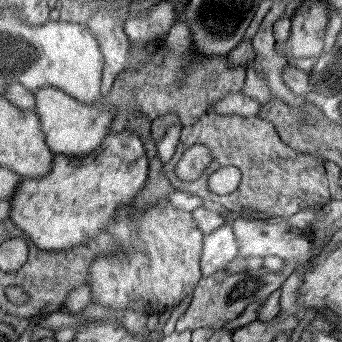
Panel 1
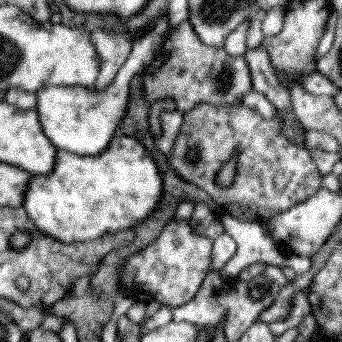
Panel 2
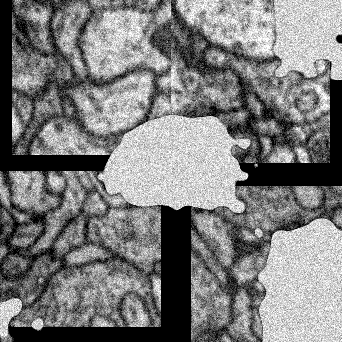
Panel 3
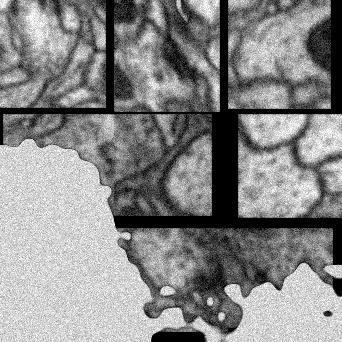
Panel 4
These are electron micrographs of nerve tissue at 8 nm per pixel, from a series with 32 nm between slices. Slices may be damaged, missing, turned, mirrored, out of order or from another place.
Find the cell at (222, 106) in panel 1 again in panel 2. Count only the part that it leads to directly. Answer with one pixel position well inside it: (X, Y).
(255, 101)

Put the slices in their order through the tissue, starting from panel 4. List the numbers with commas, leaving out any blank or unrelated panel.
4, 2, 3, 1

